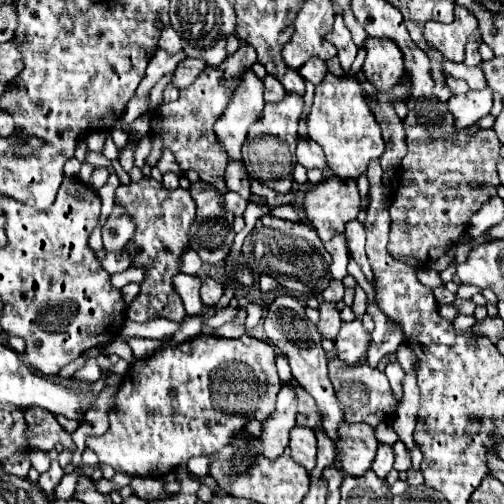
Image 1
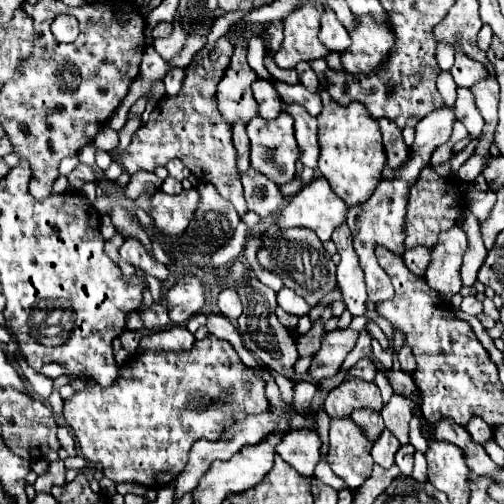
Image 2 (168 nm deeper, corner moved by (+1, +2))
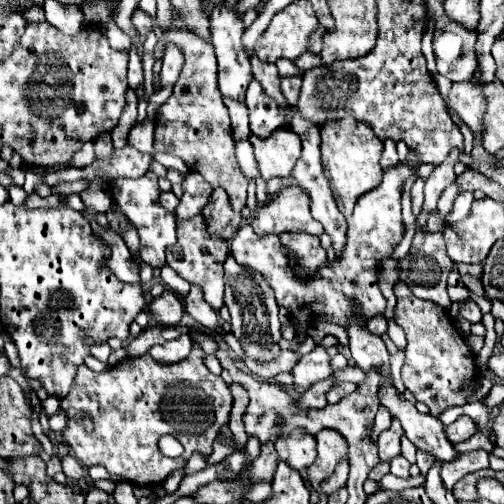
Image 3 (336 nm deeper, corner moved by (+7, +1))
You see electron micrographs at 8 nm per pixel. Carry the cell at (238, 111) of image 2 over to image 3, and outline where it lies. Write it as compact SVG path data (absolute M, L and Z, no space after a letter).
M214 7L210 13L210 33L212 33L212 45L216 51L218 59L218 89L222 97L234 99L234 101L244 101L244 93L248 83L252 81L252 67L250 59L242 49L242 33L244 33L244 23L236 15L234 9L230 7Z

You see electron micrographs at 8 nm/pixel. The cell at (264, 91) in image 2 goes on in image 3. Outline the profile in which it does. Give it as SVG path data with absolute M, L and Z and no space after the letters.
M256 81L248 85L246 107L250 111L250 129L262 139L284 125L284 117L278 113L278 105L274 103L274 99L264 95L264 89Z

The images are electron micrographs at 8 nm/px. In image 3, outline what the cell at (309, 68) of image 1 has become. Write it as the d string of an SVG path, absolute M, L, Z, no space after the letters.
M284 77L282 79L282 91L290 105L296 105L296 101L300 97L300 85L302 85L300 77Z

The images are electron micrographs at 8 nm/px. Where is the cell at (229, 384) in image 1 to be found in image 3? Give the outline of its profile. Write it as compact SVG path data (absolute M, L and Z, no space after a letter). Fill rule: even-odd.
M192 345L192 353L184 361L174 365L162 365L154 361L148 353L140 357L126 357L118 365L102 373L80 365L72 391L60 401L64 413L68 415L68 427L64 429L62 437L72 447L76 459L84 467L104 465L110 475L118 475L138 487L150 487L160 485L168 475L182 469L194 451L210 455L212 441L216 439L218 429L228 421L232 409L232 395L228 391L228 385L224 385L224 379L220 375L210 373L210 369L204 365L204 357L206 353L198 345ZM84 415L92 417L94 429L90 433L84 431ZM162 435L174 435L184 445L184 453L176 459L164 457L158 449L158 439Z

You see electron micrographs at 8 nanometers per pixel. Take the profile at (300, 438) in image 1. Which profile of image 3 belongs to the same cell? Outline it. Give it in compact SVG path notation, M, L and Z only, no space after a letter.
M296 431L296 435L278 439L274 447L278 457L296 471L308 469L316 459L316 439L312 435L304 435L304 431Z

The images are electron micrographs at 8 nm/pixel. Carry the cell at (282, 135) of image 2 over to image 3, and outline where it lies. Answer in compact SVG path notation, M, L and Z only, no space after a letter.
M280 127L266 139L256 135L250 135L248 139L254 145L254 157L266 181L292 173L292 167L300 157L300 137L294 131Z

